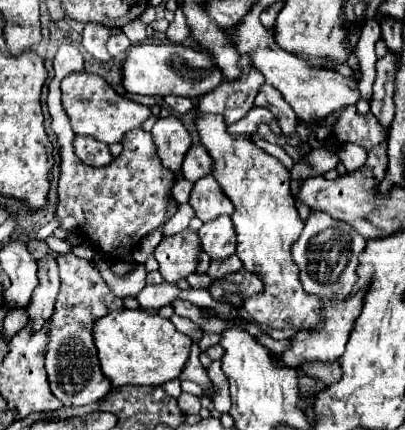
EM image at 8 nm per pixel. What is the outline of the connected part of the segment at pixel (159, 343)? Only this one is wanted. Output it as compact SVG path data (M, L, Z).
M114 310L106 318L94 322L94 344L98 350L100 366L112 386L158 386L178 378L188 356L192 340L178 332L174 324L158 314L146 310Z

